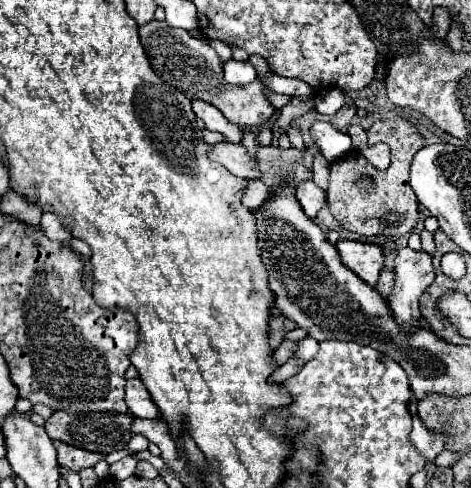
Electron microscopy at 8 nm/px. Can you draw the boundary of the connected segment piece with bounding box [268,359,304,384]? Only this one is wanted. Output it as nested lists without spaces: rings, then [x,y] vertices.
[[[290,359],[290,361],[286,361],[276,373],[273,373],[268,379],[268,383],[270,384],[279,384],[286,379],[290,379],[292,375],[296,375],[300,369],[304,367],[304,361],[302,359]]]

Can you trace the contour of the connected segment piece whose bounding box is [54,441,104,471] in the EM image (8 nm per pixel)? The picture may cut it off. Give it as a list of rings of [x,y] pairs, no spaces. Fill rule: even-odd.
[[[56,441],[54,445],[58,449],[58,465],[62,469],[70,469],[70,471],[80,471],[80,469],[86,469],[86,467],[94,467],[94,463],[104,457],[104,455],[90,453],[90,451],[78,449],[74,445],[60,443],[60,441]]]

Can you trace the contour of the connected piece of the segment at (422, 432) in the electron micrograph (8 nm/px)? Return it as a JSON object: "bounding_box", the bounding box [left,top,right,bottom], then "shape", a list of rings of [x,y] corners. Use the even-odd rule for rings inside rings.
{"bounding_box":[410,417,444,461],"shape":[[[414,417],[414,427],[410,433],[410,441],[414,441],[414,447],[426,455],[428,461],[434,461],[434,457],[444,449],[444,439],[438,431],[430,431],[426,429],[426,425],[422,423],[422,419]]]}

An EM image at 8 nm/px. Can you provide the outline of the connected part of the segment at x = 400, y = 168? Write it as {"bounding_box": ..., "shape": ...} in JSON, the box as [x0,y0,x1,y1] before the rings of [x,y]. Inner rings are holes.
{"bounding_box":[328,117,424,237],"shape":[[[398,117],[397,119],[380,119],[377,120],[367,131],[367,142],[370,146],[383,142],[387,143],[391,150],[391,163],[386,171],[379,171],[373,165],[368,163],[366,157],[360,155],[356,149],[352,149],[348,155],[344,155],[338,161],[330,163],[330,187],[328,187],[328,207],[332,211],[332,215],[338,219],[338,223],[352,231],[358,233],[362,237],[370,237],[370,235],[386,235],[386,237],[402,237],[406,233],[410,233],[416,223],[418,223],[418,201],[414,199],[412,187],[408,185],[408,171],[414,154],[418,153],[418,149],[424,147],[424,137],[420,135],[420,131],[408,121]],[[360,177],[368,177],[372,181],[372,185],[368,189],[360,189],[358,187],[358,179]]]}

